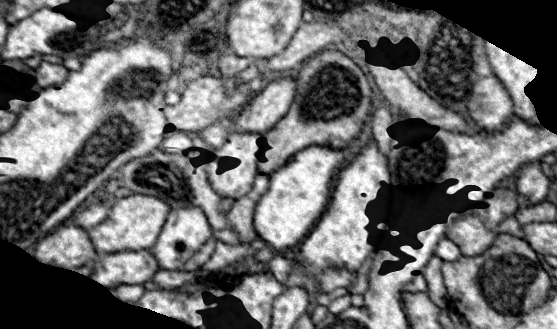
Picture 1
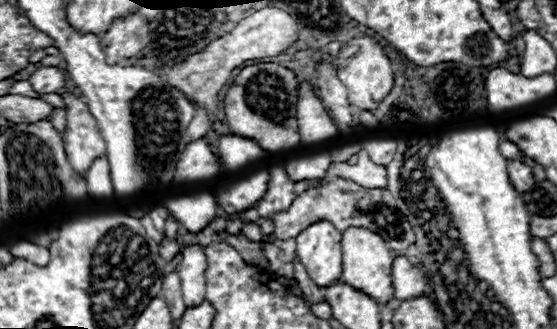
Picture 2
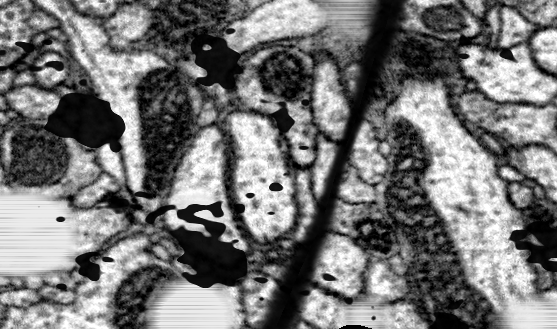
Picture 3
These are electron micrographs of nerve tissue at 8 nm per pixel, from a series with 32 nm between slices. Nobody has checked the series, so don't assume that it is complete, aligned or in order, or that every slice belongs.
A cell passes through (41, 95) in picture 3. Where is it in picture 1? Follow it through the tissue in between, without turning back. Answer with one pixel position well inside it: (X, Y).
(550, 239)

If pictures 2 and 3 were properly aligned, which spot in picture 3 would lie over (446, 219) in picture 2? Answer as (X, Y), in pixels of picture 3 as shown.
(437, 232)

